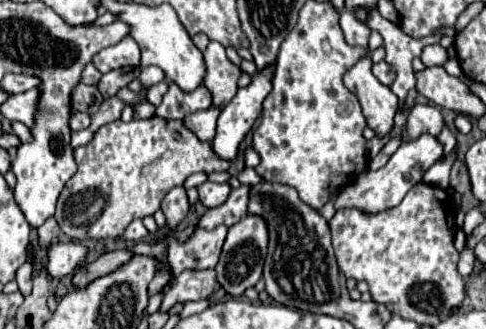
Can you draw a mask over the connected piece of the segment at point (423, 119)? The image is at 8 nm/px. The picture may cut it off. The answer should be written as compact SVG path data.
M415 105L407 117L407 135L409 139L417 139L417 135L429 133L437 137L443 129L443 115L433 105Z

